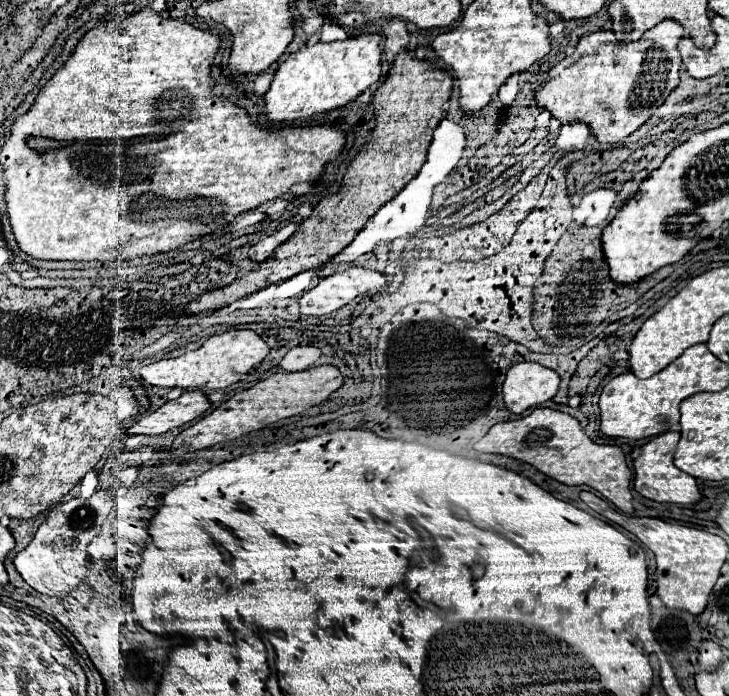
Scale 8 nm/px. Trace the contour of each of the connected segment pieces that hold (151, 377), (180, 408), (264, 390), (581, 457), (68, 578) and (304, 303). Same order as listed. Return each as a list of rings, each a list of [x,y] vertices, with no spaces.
[[[232,329],[222,335],[210,337],[200,349],[188,351],[176,359],[160,359],[156,363],[144,365],[140,377],[146,385],[156,387],[180,387],[180,389],[226,389],[238,383],[244,373],[254,369],[270,353],[270,347],[262,337],[250,329]]]
[[[184,391],[178,399],[164,403],[154,413],[136,421],[128,433],[130,435],[162,435],[174,427],[182,427],[210,409],[210,401],[202,391]]]
[[[332,365],[310,367],[306,371],[296,371],[296,373],[274,373],[268,379],[258,381],[254,387],[234,395],[230,401],[218,405],[212,413],[202,417],[192,427],[184,429],[174,439],[170,451],[174,453],[174,457],[180,457],[180,453],[208,449],[208,447],[214,447],[222,441],[232,441],[240,435],[264,429],[270,423],[298,415],[298,413],[326,401],[330,397],[330,393],[334,393],[338,387],[342,387],[342,375]]]
[[[538,407],[528,417],[494,425],[474,449],[478,453],[496,453],[534,465],[540,473],[556,479],[564,485],[588,485],[606,501],[614,503],[622,513],[632,513],[630,479],[632,473],[626,465],[624,453],[616,445],[596,445],[588,439],[578,419],[572,415]]]
[[[100,489],[88,499],[78,497],[66,503],[58,503],[44,519],[44,523],[38,527],[32,543],[26,549],[22,549],[14,559],[14,565],[22,579],[42,595],[64,597],[70,591],[74,591],[88,573],[86,547],[100,533],[100,527],[104,519],[112,513],[112,509],[112,489]]]
[[[350,267],[346,271],[334,273],[326,279],[322,279],[314,289],[306,291],[300,297],[300,313],[306,317],[322,317],[328,315],[358,295],[364,293],[378,293],[386,285],[386,275],[362,269],[362,267]]]

